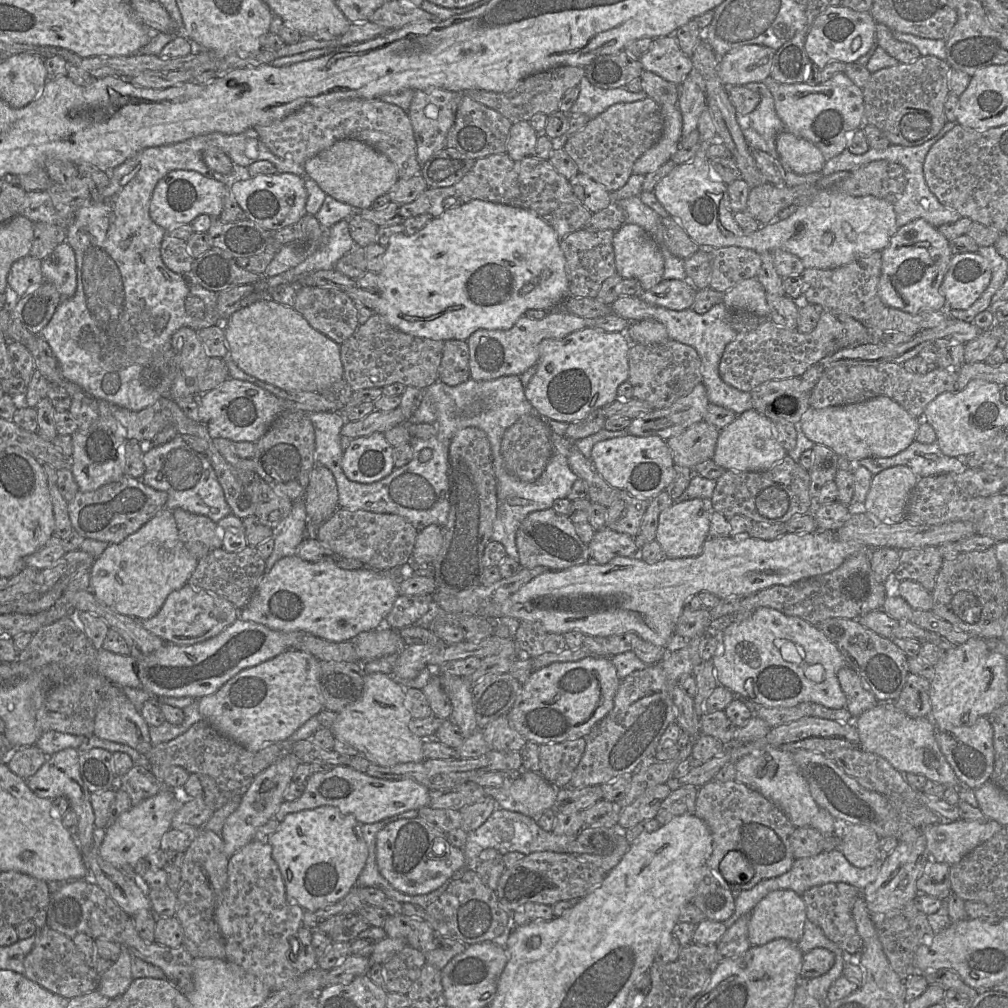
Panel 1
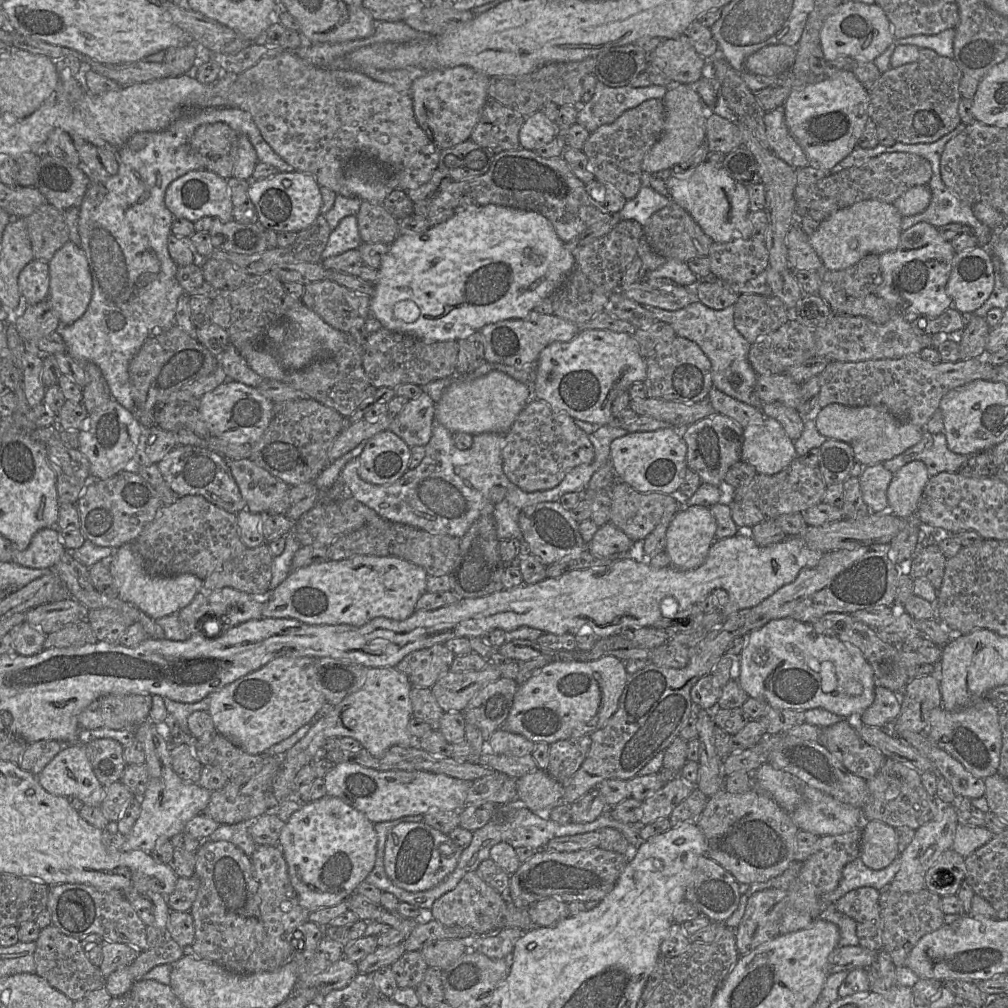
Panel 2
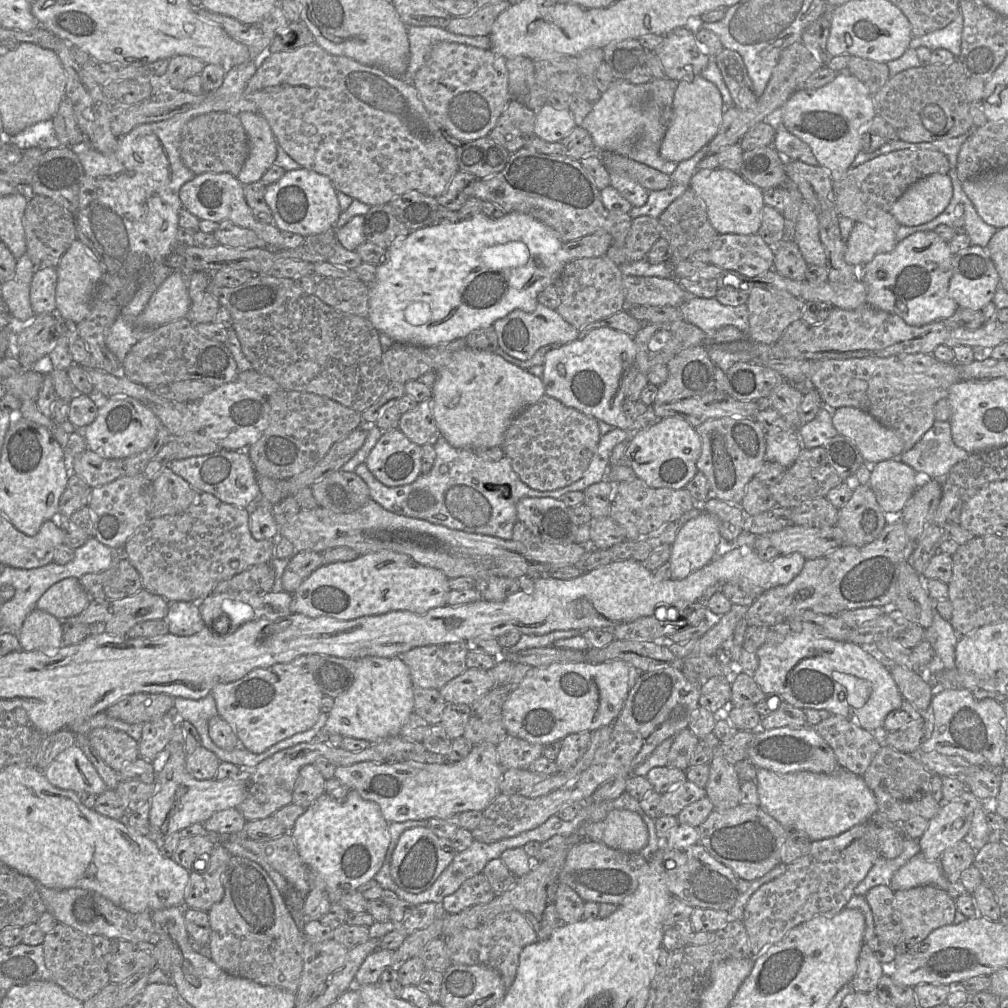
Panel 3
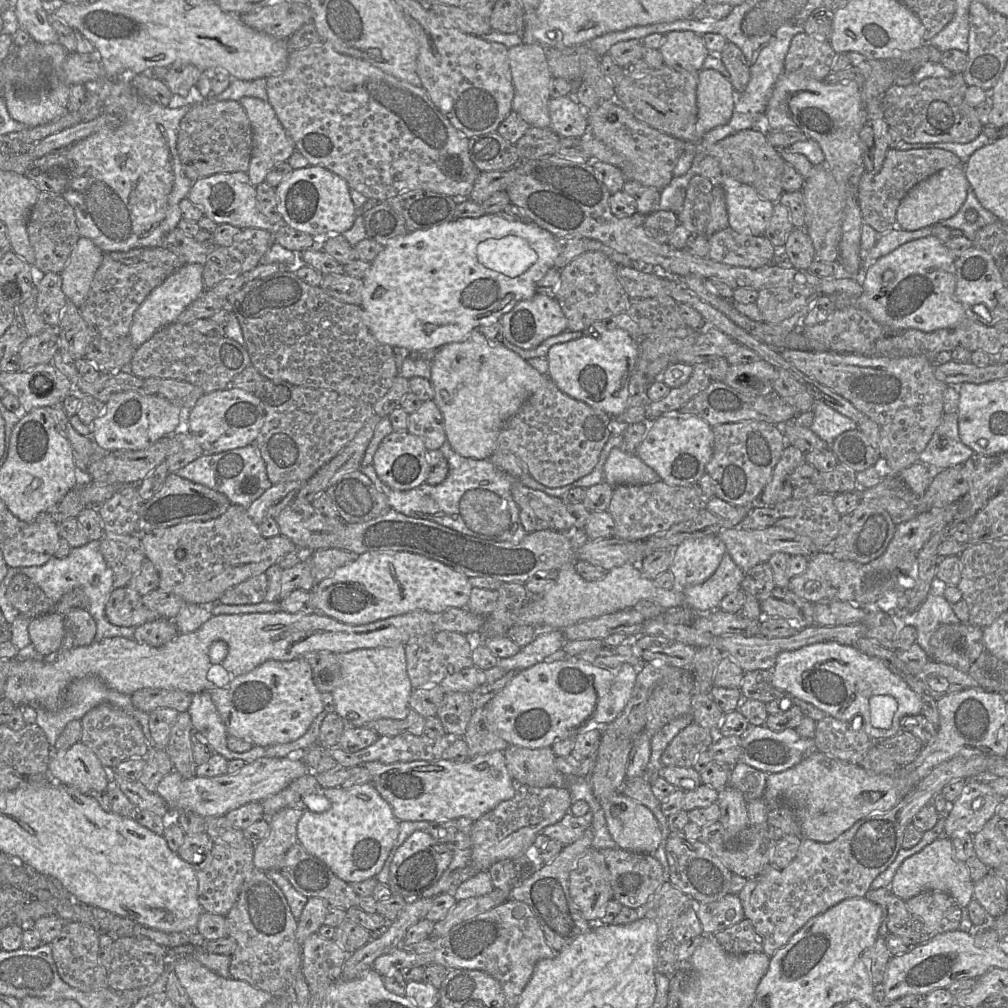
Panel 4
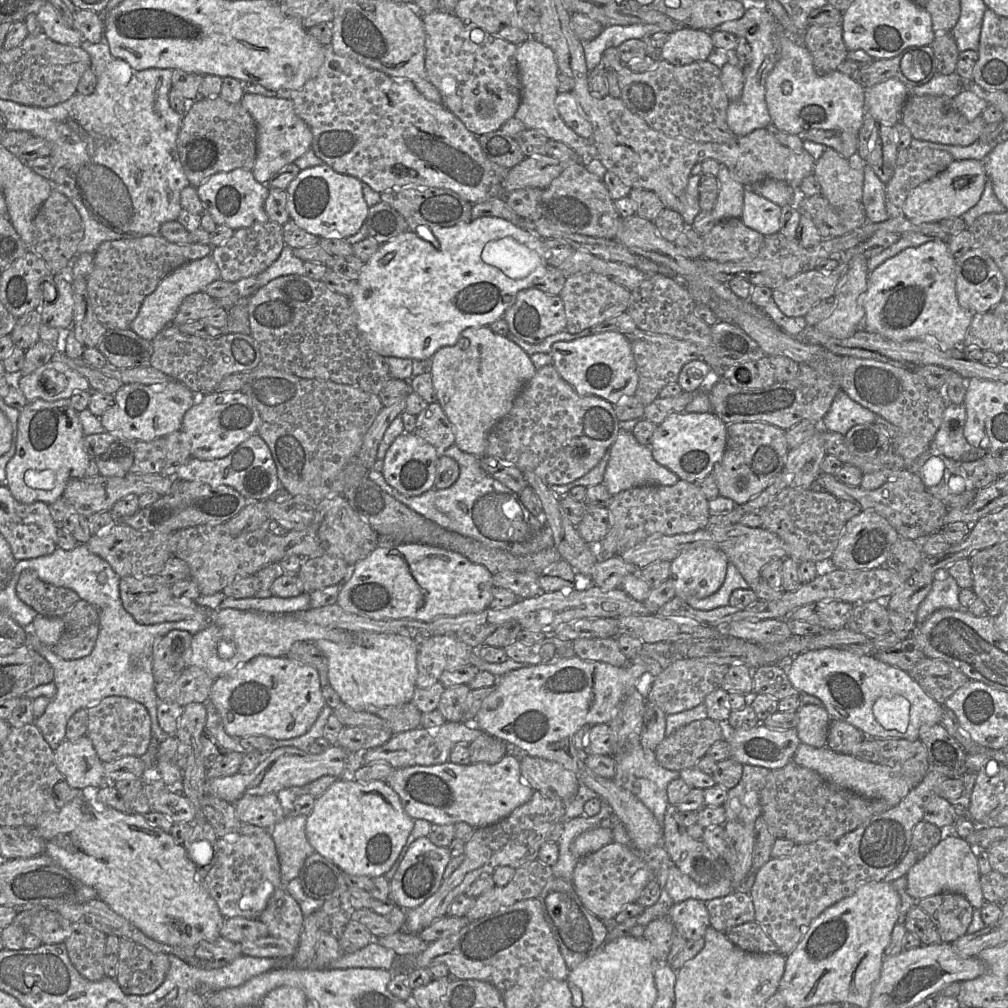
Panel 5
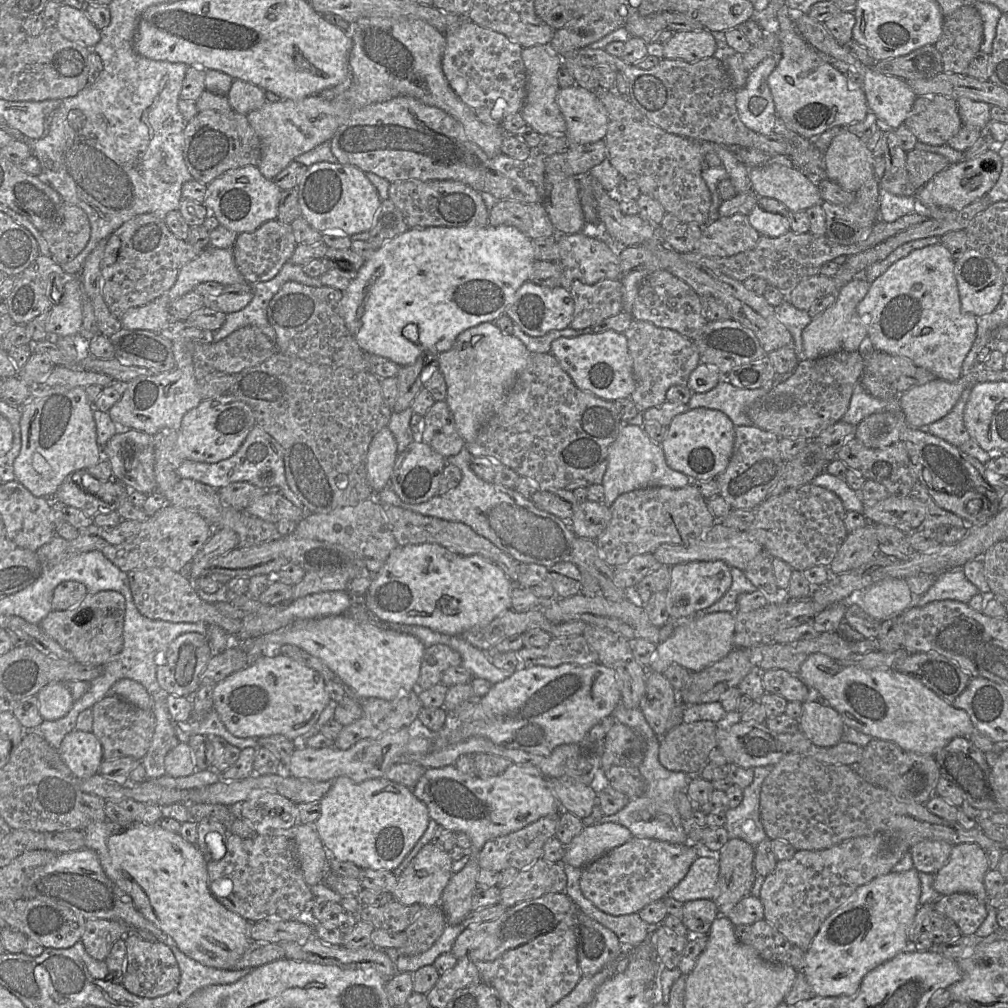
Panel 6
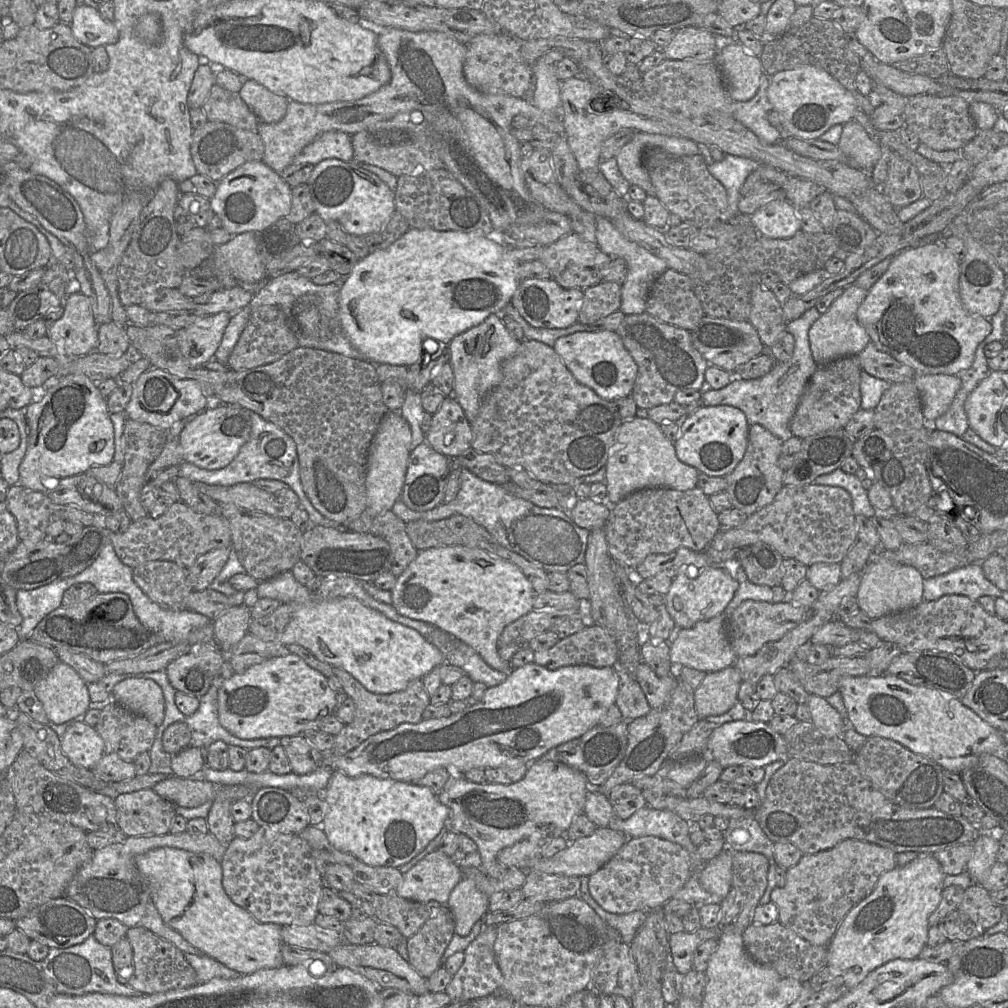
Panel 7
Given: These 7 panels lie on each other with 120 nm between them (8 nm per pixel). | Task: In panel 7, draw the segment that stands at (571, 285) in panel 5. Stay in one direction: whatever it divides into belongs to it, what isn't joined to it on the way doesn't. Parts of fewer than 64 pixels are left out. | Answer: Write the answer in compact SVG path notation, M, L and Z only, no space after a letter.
M602 281L584 290L578 323L591 325L618 310L621 306L621 285Z

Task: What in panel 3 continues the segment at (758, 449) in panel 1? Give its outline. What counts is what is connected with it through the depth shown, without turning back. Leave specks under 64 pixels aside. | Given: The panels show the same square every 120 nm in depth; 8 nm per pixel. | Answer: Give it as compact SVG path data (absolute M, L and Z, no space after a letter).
M796 431L766 432L765 461L776 462L785 468L792 466L801 452Z

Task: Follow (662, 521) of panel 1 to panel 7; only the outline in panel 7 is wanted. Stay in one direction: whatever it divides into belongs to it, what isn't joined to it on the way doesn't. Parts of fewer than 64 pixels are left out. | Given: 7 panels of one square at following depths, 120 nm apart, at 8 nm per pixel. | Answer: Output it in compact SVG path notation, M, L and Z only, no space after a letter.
M706 567L699 569L695 578L690 578L685 571L673 579L669 592L665 595L665 607L676 626L689 629L698 622L722 615L738 589L738 582L726 567Z

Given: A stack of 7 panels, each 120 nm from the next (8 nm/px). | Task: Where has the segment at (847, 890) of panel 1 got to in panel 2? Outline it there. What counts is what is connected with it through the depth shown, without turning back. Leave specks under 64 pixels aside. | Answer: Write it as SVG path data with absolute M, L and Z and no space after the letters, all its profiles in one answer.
M860 887L846 893L835 903L836 909L856 923L858 945L868 950L883 949L883 923L879 909L880 891Z

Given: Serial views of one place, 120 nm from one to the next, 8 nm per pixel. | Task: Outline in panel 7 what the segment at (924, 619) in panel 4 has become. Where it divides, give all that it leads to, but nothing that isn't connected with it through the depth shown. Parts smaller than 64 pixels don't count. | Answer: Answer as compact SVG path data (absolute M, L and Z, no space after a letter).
M972 563L924 579L923 601L934 601L945 595L964 595L977 601L982 596L1001 597L1003 592L986 578L980 563Z

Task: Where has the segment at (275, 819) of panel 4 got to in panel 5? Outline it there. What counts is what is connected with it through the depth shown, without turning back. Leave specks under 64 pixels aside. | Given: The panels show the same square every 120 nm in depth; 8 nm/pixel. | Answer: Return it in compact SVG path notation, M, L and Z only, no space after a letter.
M306 815L286 816L271 829L284 885L297 878L306 858L315 852L306 837L306 820Z

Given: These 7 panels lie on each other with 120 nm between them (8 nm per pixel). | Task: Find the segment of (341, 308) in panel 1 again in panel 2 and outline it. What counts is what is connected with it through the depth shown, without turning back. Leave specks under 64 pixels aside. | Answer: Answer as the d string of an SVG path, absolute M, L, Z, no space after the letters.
M328 279L304 286L305 290L300 299L301 303L319 315L325 323L346 334L364 332L365 321L371 314L371 297L357 293Z

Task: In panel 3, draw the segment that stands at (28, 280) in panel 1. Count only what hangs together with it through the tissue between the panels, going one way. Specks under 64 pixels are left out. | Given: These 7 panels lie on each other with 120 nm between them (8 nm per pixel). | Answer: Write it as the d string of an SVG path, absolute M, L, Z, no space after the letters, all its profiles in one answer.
M56 268L36 271L30 286L30 302L35 315L53 314L56 310Z

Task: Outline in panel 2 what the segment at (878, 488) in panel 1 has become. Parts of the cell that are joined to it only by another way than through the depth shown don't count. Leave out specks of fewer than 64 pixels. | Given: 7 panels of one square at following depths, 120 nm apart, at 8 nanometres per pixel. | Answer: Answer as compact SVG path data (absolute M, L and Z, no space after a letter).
M911 461L901 467L894 473L887 489L888 512L900 518L915 514L929 478L922 461Z

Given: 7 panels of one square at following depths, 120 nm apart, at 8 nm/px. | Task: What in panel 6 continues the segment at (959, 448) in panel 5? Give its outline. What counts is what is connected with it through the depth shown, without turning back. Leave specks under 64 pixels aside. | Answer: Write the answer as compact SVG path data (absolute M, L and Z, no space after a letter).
M975 385L967 386L952 410L943 418L931 423L926 431L948 443L960 447L971 437L964 424L964 409Z

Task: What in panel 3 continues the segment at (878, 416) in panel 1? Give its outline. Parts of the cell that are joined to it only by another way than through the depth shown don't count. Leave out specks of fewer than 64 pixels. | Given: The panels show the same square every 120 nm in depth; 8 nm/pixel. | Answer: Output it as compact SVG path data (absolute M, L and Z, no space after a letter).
M840 407L832 414L832 424L838 435L851 439L861 453L864 462L878 462L899 458L904 452L902 437L893 429L882 425L870 414L855 407Z

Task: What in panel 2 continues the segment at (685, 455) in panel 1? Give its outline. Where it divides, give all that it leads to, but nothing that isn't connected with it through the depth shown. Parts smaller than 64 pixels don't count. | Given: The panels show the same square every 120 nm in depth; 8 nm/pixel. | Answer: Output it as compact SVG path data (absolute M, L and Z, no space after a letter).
M715 413L682 431L687 445L687 466L697 472L702 483L719 487L732 465L740 461L744 427L735 420Z

